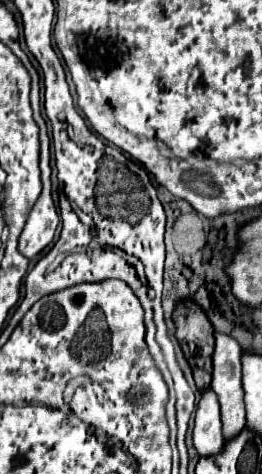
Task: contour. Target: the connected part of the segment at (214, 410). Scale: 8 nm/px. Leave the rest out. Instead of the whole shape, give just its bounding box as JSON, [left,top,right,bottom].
[194,387,224,455]

